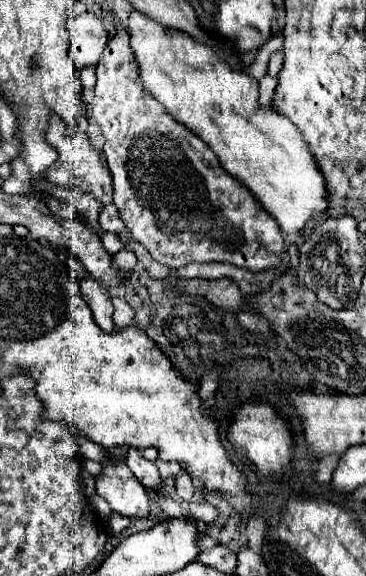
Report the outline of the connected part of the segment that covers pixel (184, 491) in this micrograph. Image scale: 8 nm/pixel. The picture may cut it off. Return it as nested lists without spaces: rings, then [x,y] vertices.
[[[179,472],[175,476],[175,488],[183,502],[203,502],[205,492],[193,482],[193,478],[187,472]]]

